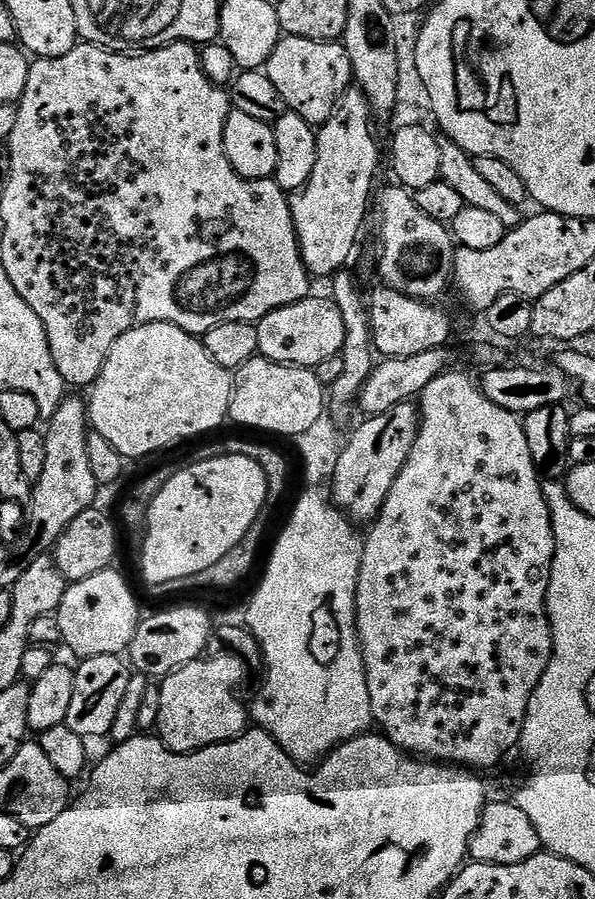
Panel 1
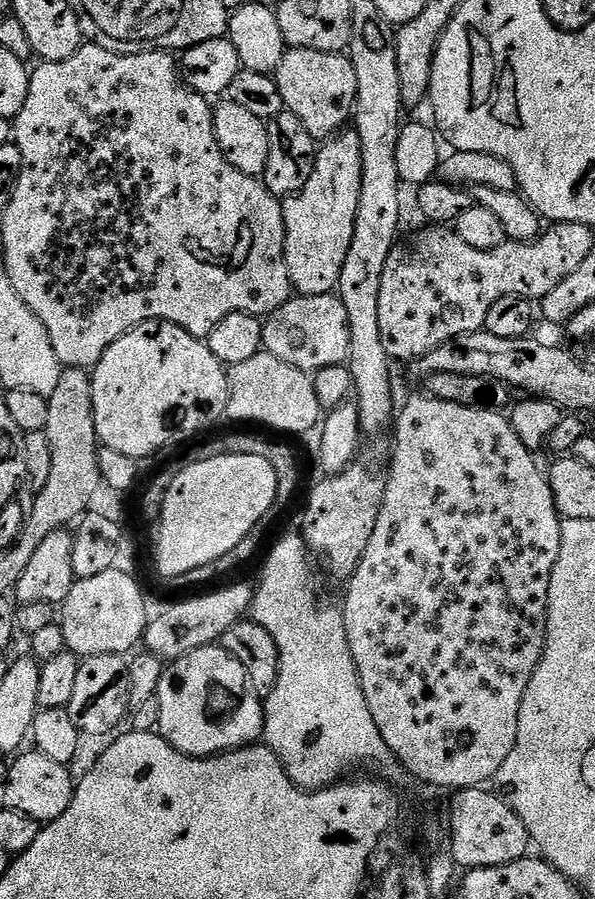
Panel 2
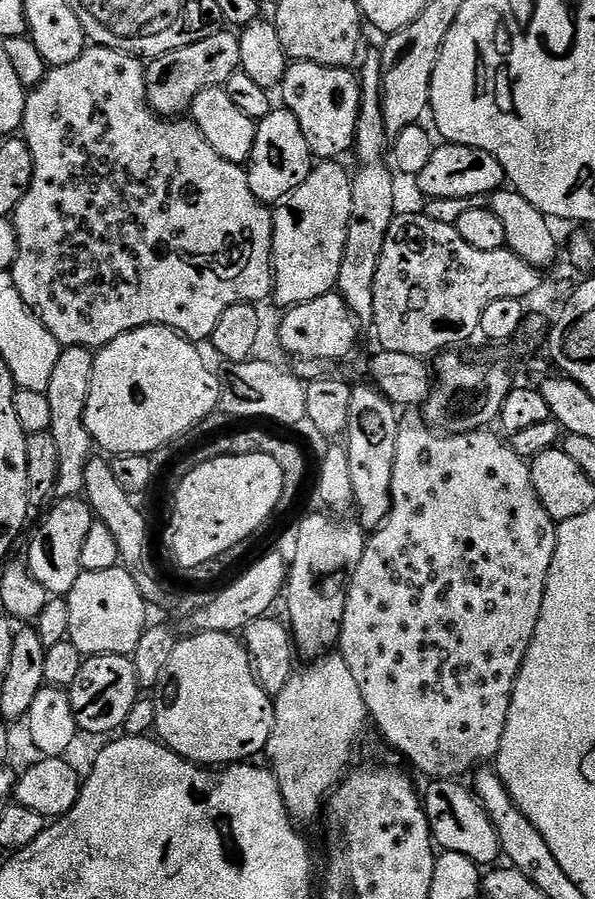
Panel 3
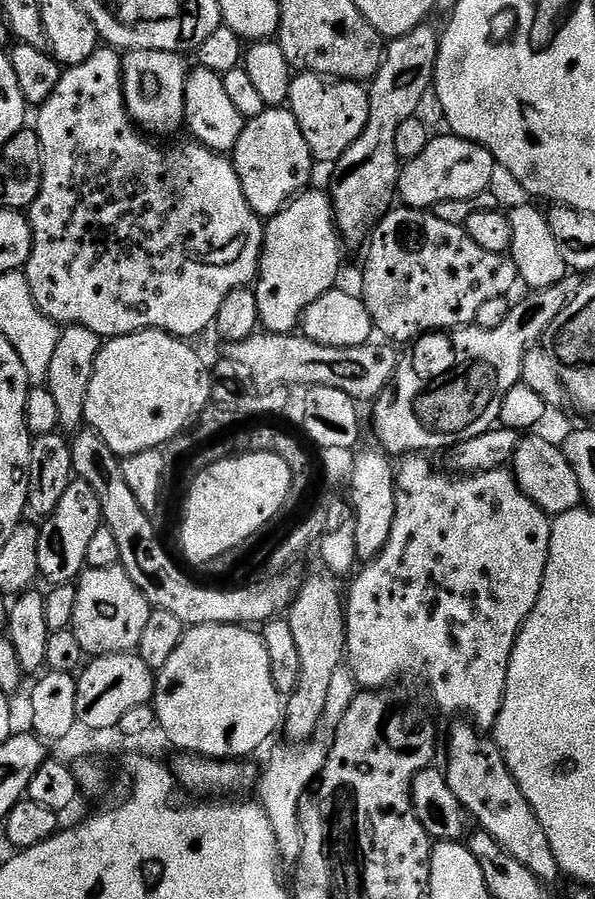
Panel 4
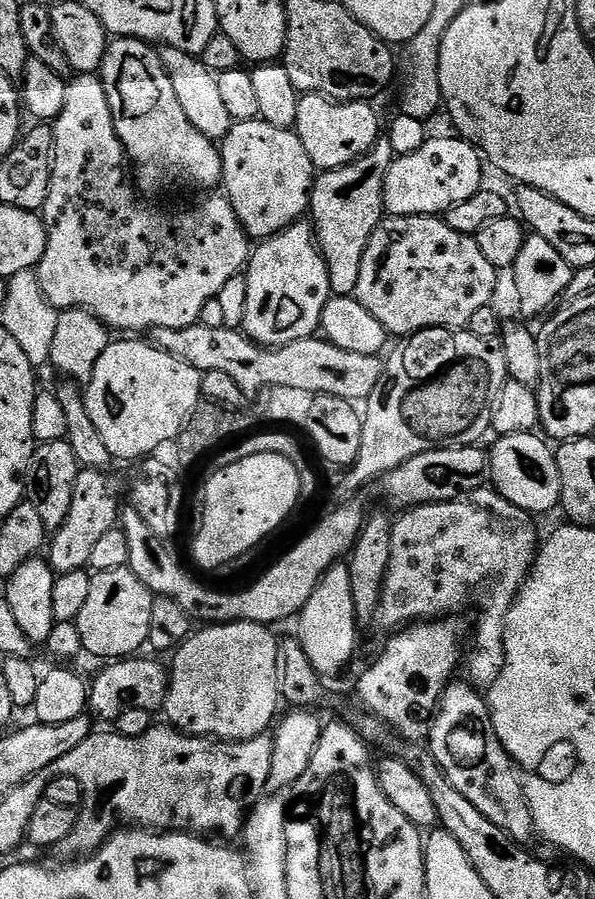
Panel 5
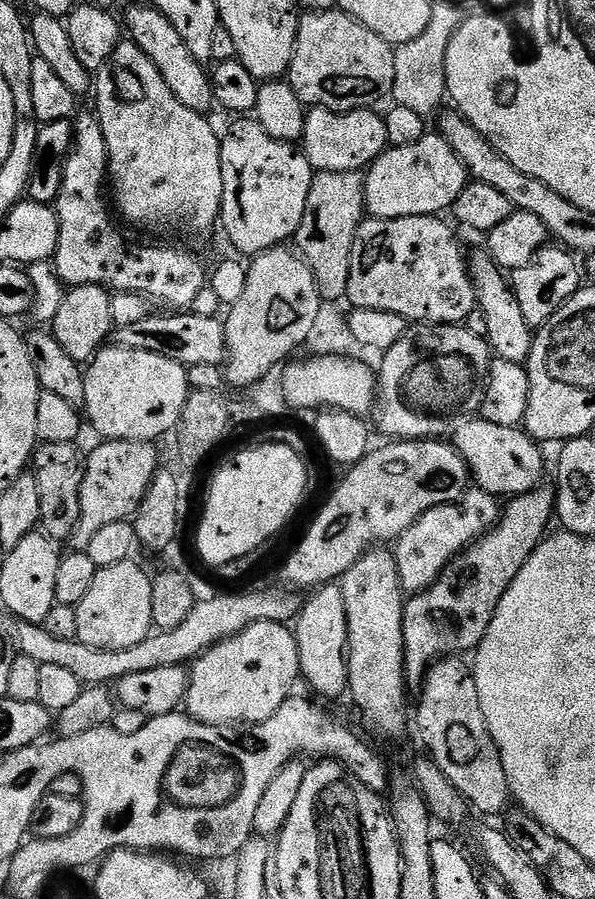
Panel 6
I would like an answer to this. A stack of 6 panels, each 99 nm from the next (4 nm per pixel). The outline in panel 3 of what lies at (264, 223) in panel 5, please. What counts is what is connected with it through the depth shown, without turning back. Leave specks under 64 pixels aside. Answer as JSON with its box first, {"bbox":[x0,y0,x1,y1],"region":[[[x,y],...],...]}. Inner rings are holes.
{"bbox":[246,106,314,206],"region":[[[280,106],[266,118],[259,120],[254,138],[254,150],[246,165],[250,190],[254,190],[254,198],[263,204],[275,206],[306,182],[306,178],[314,167],[314,157],[310,146],[306,146],[306,138],[302,135],[302,126],[298,126],[298,118],[290,114],[288,109]]]}

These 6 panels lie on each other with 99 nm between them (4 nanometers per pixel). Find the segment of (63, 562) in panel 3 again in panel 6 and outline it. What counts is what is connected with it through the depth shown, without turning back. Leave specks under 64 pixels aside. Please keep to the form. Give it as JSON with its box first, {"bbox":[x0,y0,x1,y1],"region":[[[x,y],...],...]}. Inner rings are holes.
{"bbox":[70,440,158,550],"region":[[[104,440],[92,453],[87,453],[80,495],[80,517],[70,541],[73,549],[87,550],[90,538],[94,538],[98,530],[110,526],[110,522],[135,517],[150,482],[156,477],[158,461],[152,448],[155,447],[143,440]]]}

